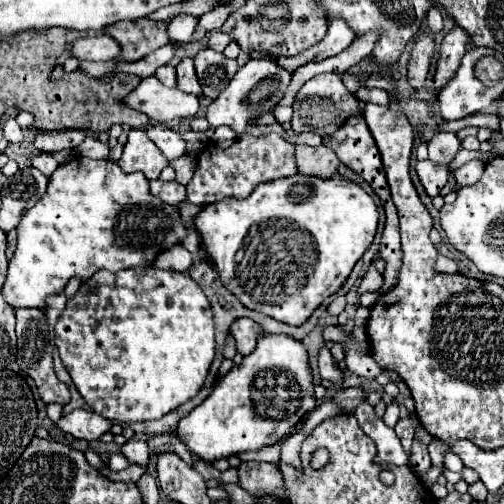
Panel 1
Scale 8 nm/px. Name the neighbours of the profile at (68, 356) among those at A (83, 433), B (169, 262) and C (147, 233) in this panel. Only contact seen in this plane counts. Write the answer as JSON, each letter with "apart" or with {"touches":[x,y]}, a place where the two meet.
{"A":{"touches":[101,415]},"B":{"touches":[168,269]},"C":{"touches":[116,271]}}

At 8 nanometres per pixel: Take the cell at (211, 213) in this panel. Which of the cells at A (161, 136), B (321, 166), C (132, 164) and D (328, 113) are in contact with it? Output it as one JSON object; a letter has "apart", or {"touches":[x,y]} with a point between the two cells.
{"A":"apart","B":{"touches":[316,176]},"C":"apart","D":"apart"}

